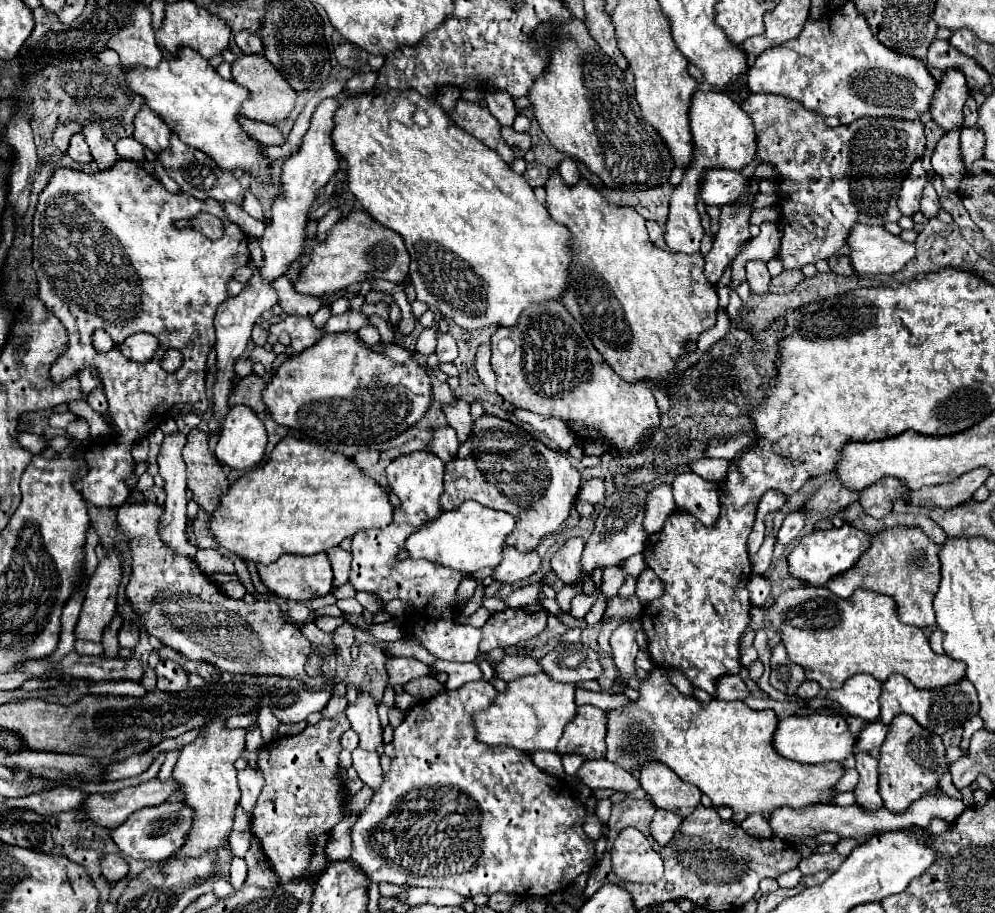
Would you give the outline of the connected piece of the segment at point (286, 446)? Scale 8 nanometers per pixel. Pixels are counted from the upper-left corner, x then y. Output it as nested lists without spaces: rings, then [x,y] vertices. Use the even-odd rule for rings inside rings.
[[[287,436],[273,448],[265,464],[249,470],[229,486],[225,498],[221,498],[217,510],[211,514],[209,534],[221,548],[237,554],[245,562],[251,560],[255,564],[271,564],[283,554],[311,556],[325,552],[339,546],[343,538],[353,536],[357,530],[387,526],[391,518],[393,506],[389,504],[385,490],[379,488],[375,480],[365,476],[353,460],[339,452],[327,450],[321,444]]]

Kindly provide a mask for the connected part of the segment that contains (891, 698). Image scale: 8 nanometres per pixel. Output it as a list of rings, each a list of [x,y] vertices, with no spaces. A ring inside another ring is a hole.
[[[893,674],[883,684],[883,690],[881,690],[881,716],[879,716],[879,720],[889,724],[889,722],[893,722],[893,718],[897,714],[911,714],[921,726],[925,726],[927,730],[941,736],[949,728],[963,726],[963,722],[973,718],[977,714],[977,710],[979,710],[977,692],[969,680],[961,680],[959,684],[947,686],[943,690],[919,690],[913,684],[909,684],[909,680],[905,676]]]

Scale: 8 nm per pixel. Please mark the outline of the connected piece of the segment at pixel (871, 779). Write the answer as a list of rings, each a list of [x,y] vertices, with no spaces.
[[[857,752],[857,772],[859,772],[859,784],[855,788],[857,804],[865,806],[869,810],[875,810],[877,806],[883,806],[879,796],[879,766],[877,758],[873,758],[869,752]]]

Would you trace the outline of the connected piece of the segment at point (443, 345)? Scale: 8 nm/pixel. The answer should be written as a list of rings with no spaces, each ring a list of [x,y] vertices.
[[[441,334],[437,336],[437,350],[435,350],[439,362],[453,362],[457,358],[457,344],[451,334]]]

